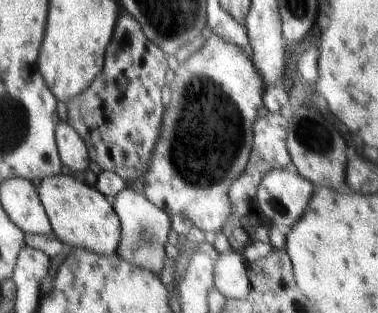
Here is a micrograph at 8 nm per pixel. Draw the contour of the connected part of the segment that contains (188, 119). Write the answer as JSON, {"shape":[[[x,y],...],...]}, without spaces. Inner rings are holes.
{"shape":[[[212,34],[198,51],[179,63],[172,83],[172,99],[164,111],[162,135],[154,149],[152,165],[144,177],[146,199],[168,215],[188,217],[200,231],[212,234],[222,231],[232,213],[228,190],[248,165],[254,122],[263,104],[265,88],[251,57],[218,35]]]}

